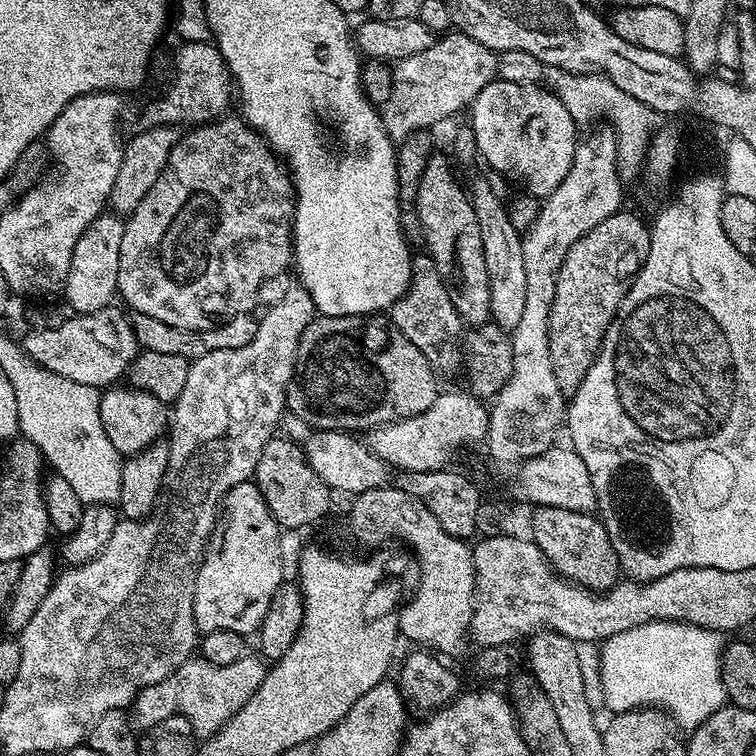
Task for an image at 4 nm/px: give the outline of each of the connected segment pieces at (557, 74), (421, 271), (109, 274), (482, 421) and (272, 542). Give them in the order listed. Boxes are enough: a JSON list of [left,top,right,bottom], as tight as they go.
[[551,70,654,178],[390,254,464,373],[62,214,124,313],[367,391,490,473],[194,481,286,634]]

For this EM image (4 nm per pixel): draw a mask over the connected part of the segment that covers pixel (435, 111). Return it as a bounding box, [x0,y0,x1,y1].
[382,31,497,142]

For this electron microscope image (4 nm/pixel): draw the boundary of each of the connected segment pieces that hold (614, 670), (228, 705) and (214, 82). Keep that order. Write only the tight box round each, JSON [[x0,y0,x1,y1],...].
[[604,620,726,730],[130,654,265,738],[138,42,234,128]]

